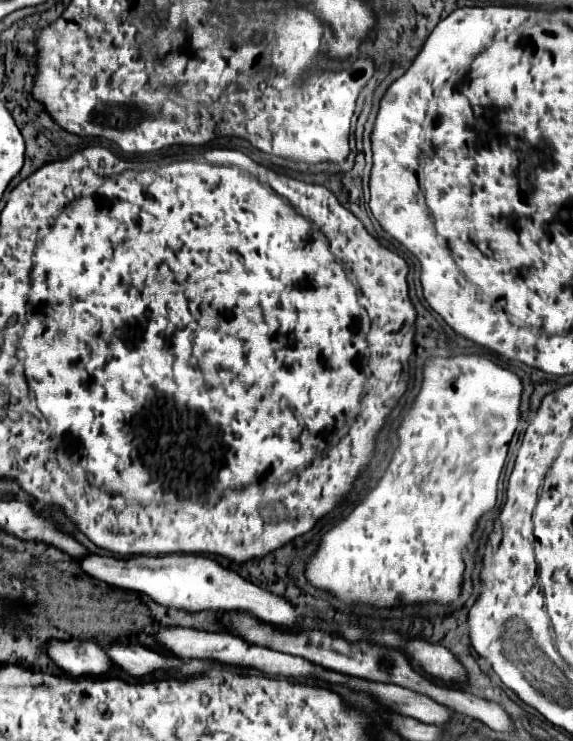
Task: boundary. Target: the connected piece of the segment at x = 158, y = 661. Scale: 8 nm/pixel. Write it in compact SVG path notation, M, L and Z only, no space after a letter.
M111 644L107 648L107 656L115 666L121 666L127 674L141 678L149 676L155 670L175 670L181 666L177 658L165 658L159 652L143 646L143 644Z

